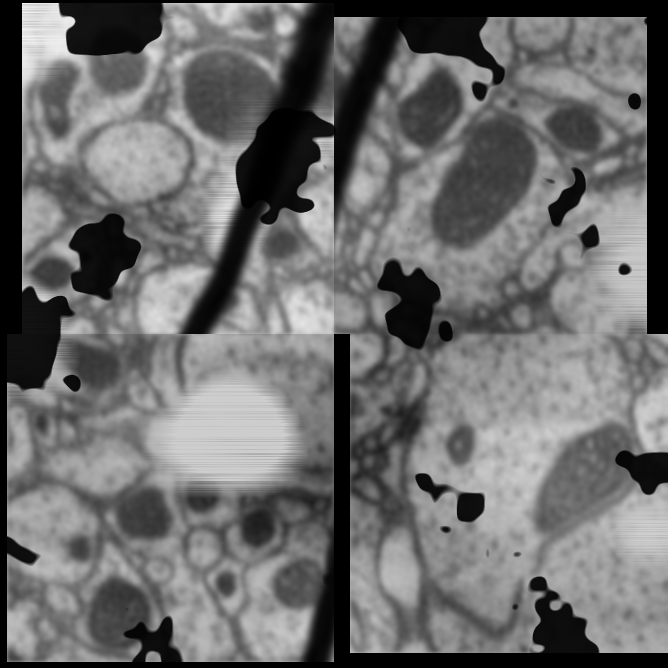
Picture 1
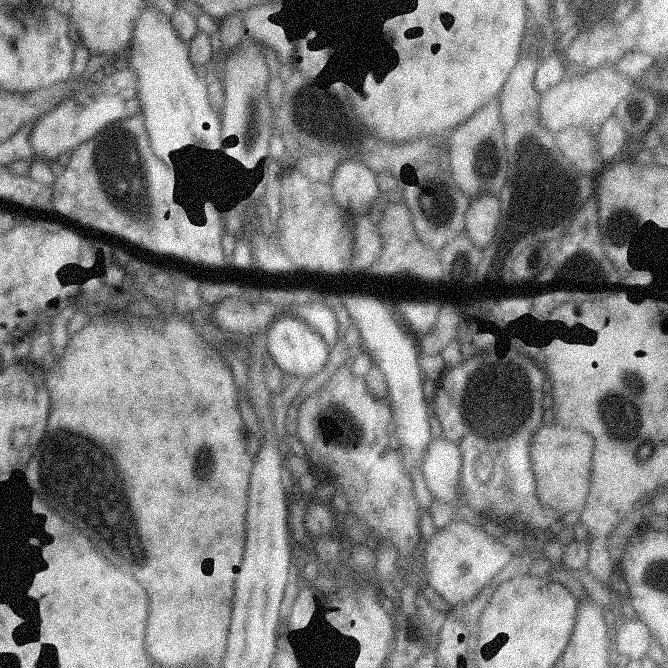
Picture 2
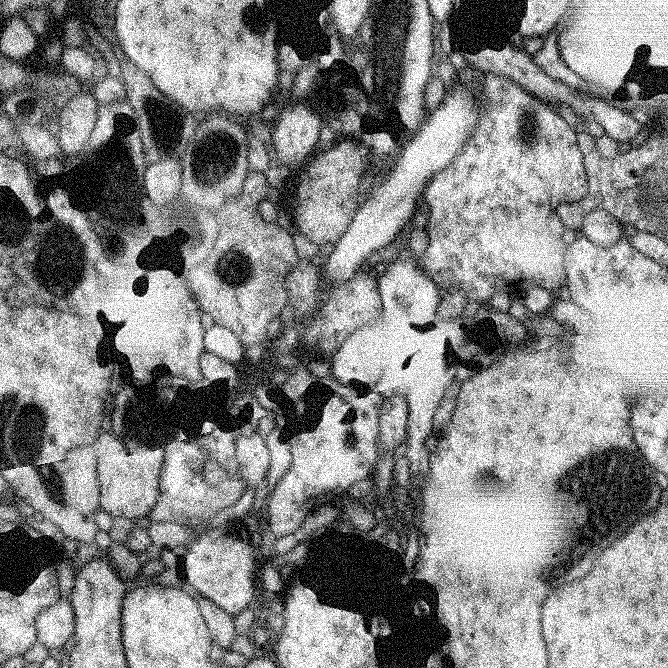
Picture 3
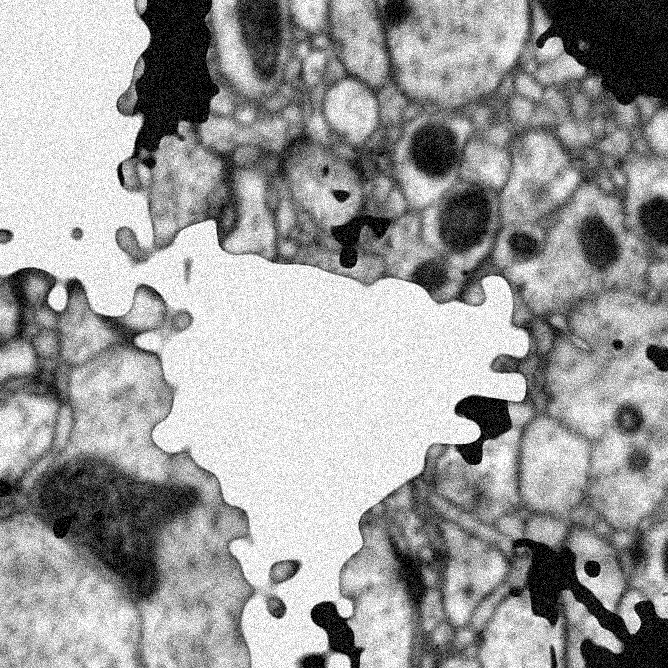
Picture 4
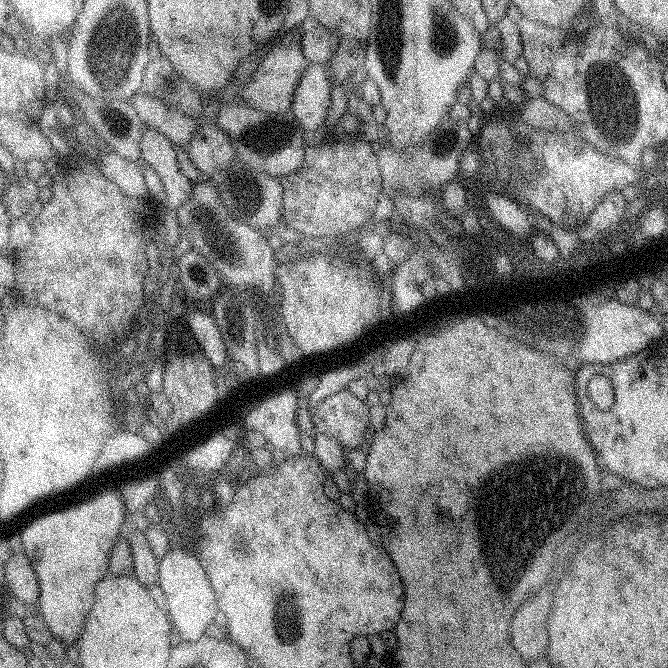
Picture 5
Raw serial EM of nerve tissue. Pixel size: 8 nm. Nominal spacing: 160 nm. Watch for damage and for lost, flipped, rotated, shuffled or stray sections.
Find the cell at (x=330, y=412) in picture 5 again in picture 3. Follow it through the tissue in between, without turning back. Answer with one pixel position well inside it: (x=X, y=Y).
(x=395, y=412)

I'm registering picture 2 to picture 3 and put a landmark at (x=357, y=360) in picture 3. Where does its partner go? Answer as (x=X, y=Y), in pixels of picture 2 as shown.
(x=297, y=332)

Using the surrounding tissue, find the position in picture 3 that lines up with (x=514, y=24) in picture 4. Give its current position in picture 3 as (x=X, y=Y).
(x=136, y=28)

